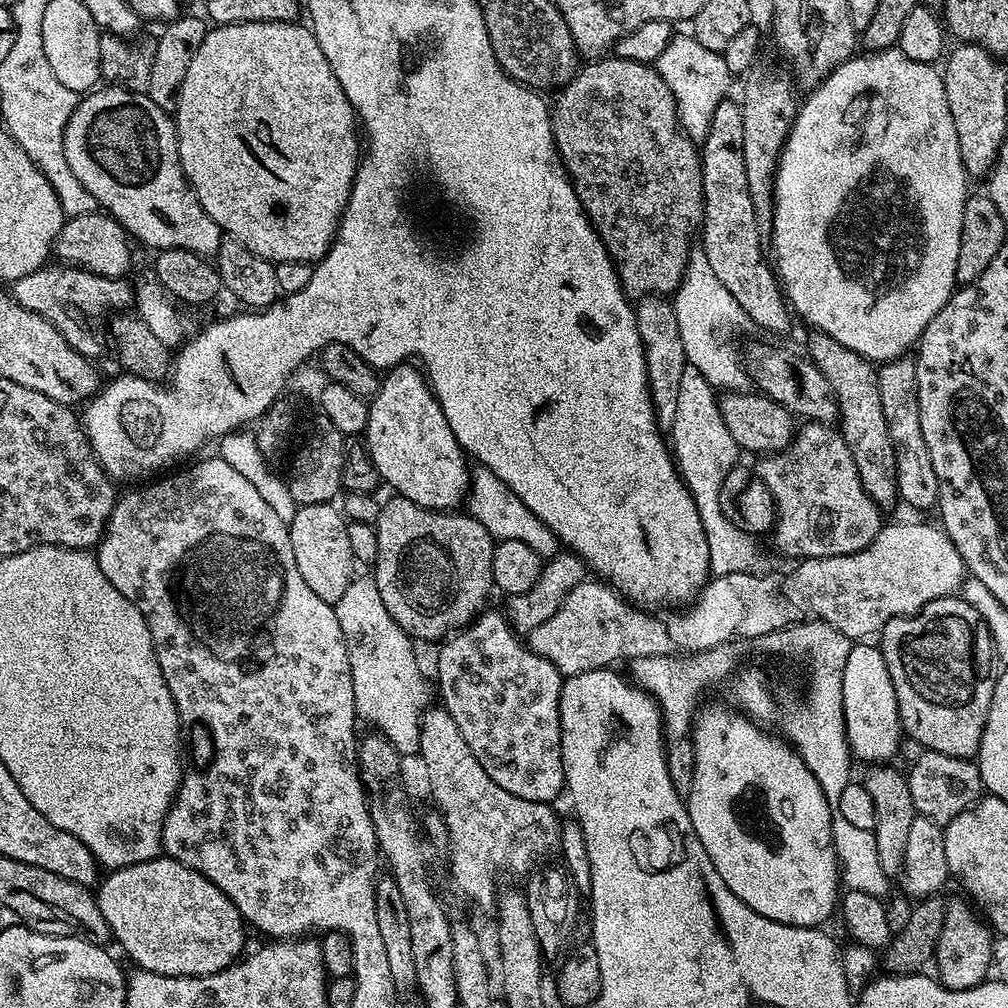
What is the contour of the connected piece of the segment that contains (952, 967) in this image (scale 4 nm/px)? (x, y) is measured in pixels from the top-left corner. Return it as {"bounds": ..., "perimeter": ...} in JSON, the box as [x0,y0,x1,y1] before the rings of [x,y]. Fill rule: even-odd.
{"bounds":[934,900,993,990],"perimeter":[[[964,900],[947,901],[946,918],[942,922],[942,934],[938,934],[934,953],[935,975],[950,990],[966,990],[984,983],[989,979],[992,967],[993,929],[977,915],[973,905]]]}

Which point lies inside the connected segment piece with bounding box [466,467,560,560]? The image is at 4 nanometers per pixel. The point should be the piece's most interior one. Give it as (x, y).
(504, 515)

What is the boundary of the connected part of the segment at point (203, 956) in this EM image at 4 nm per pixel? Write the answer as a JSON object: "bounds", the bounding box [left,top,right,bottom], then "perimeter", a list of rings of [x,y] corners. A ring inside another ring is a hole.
{"bounds":[94,854,246,976],"perimeter":[[[161,854],[154,860],[138,862],[125,868],[109,871],[99,881],[94,895],[98,902],[98,910],[102,910],[102,918],[106,918],[106,922],[112,931],[112,940],[124,947],[125,954],[133,960],[133,965],[136,968],[144,968],[147,972],[157,972],[158,974],[166,974],[167,976],[209,976],[215,972],[220,972],[223,968],[230,967],[231,964],[237,963],[238,957],[245,951],[243,948],[246,925],[243,918],[240,917],[239,910],[234,906],[234,902],[230,902],[230,898],[226,898],[226,894],[222,894],[222,890],[218,890],[218,886],[214,886],[214,882],[210,882],[205,876],[198,874],[190,866],[182,866],[182,862],[171,860],[166,855]]]}

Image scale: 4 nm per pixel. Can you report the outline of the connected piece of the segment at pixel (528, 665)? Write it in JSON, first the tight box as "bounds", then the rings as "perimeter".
{"bounds":[436,610,566,804],"perimeter":[[[500,610],[481,612],[471,622],[465,624],[459,632],[447,637],[439,648],[440,653],[436,656],[436,680],[440,683],[440,696],[444,699],[441,700],[442,706],[450,714],[450,718],[454,718],[458,730],[462,730],[462,738],[466,738],[466,746],[470,746],[470,750],[474,750],[474,758],[478,758],[478,762],[482,762],[482,770],[486,770],[486,774],[490,774],[490,778],[494,778],[494,782],[498,782],[498,786],[502,786],[502,790],[510,790],[510,794],[514,794],[518,798],[526,798],[530,802],[542,802],[543,804],[555,801],[555,796],[560,791],[563,793],[566,788],[564,767],[562,766],[562,746],[560,745],[562,742],[560,695],[565,682],[562,673],[550,661],[528,647],[516,629],[508,623],[507,616]]]}

